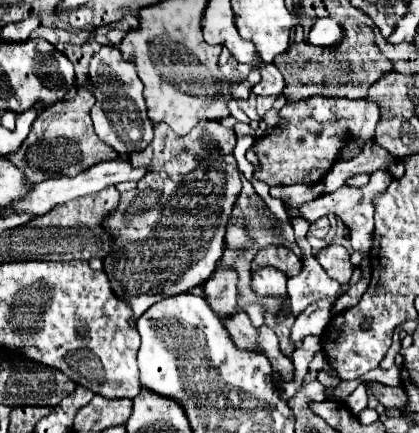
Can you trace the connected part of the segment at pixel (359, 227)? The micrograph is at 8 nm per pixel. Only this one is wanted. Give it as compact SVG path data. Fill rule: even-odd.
M378 170L378 172L370 174L370 182L366 186L362 186L362 188L342 186L342 188L338 188L332 194L324 194L324 196L300 206L298 214L302 214L310 222L316 222L318 218L326 216L328 212L334 212L350 228L350 244L352 244L352 248L362 252L364 256L368 256L368 250L372 246L372 234L374 234L374 220L372 220L374 218L374 204L372 204L372 198L376 194L386 192L390 182L392 182L392 174L388 170Z

